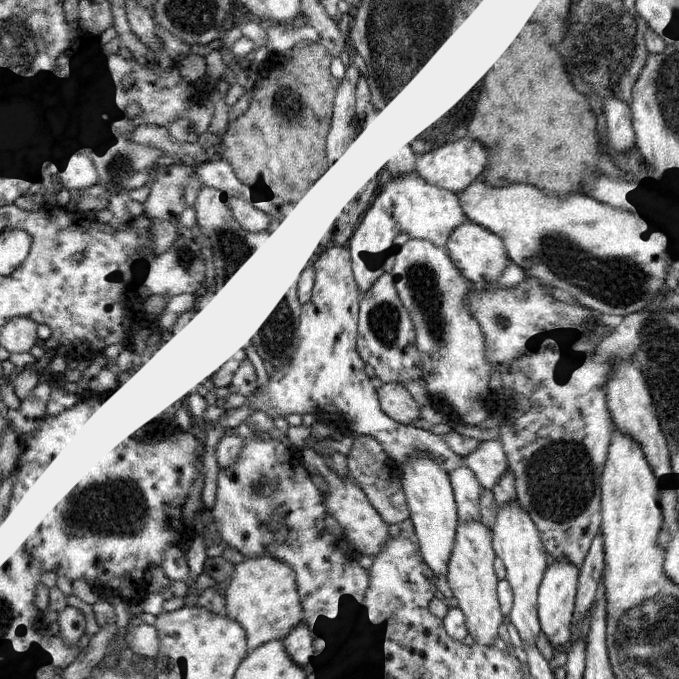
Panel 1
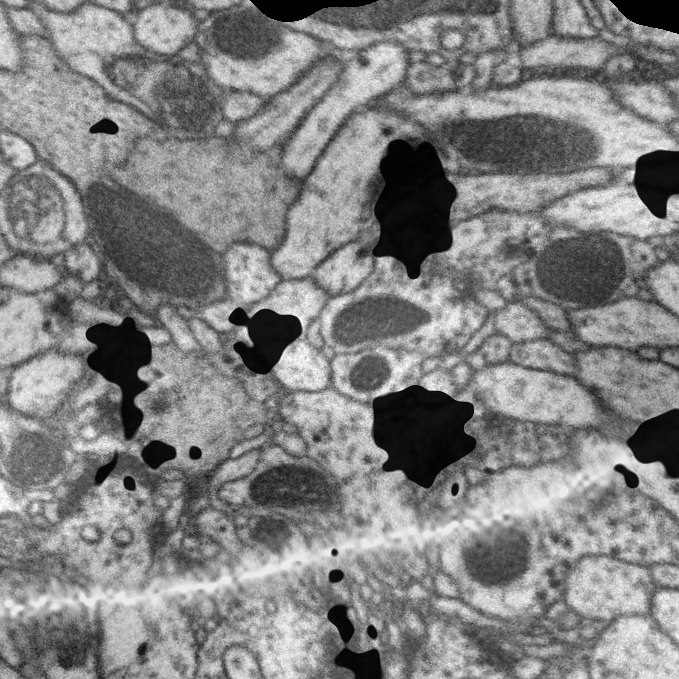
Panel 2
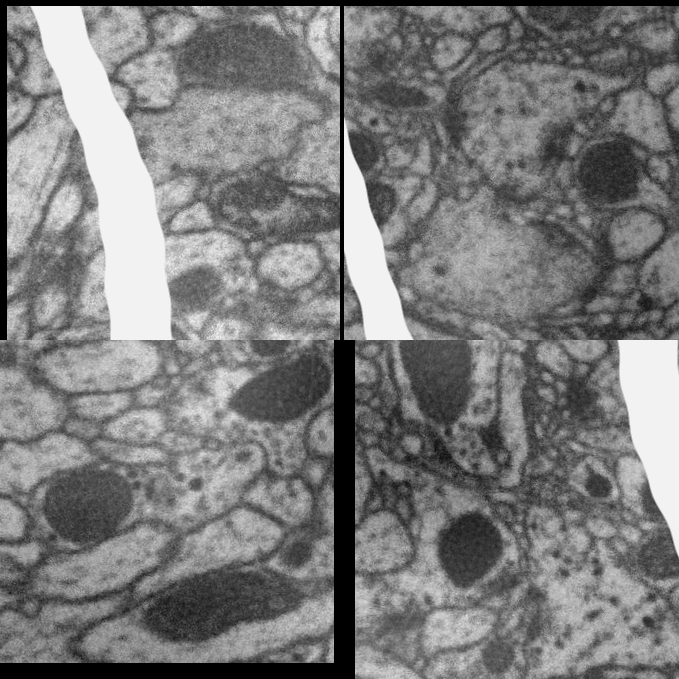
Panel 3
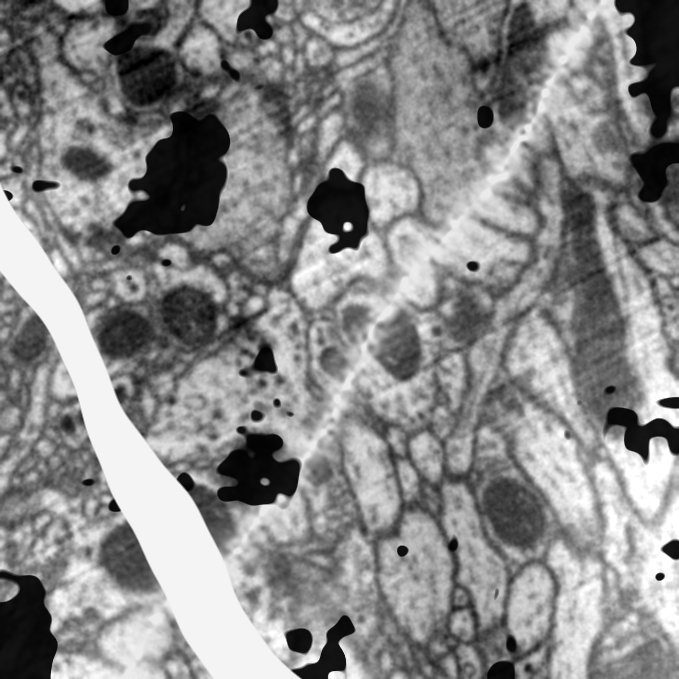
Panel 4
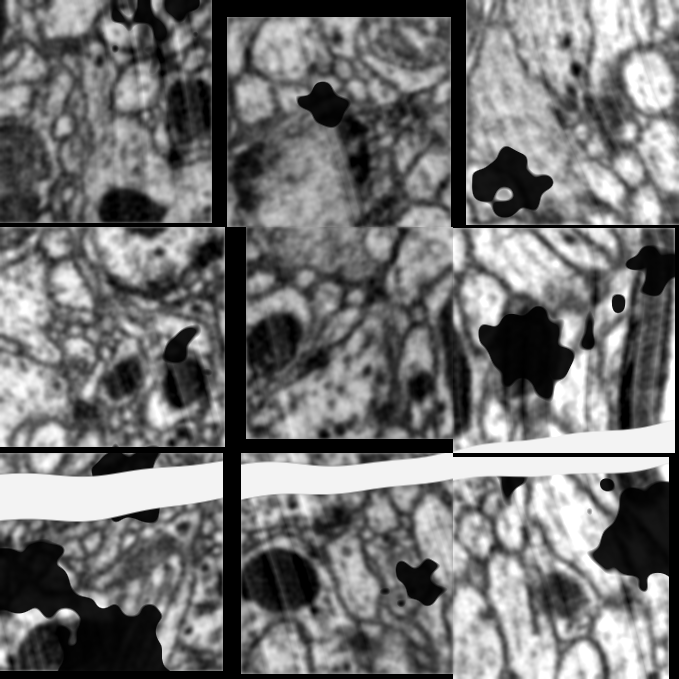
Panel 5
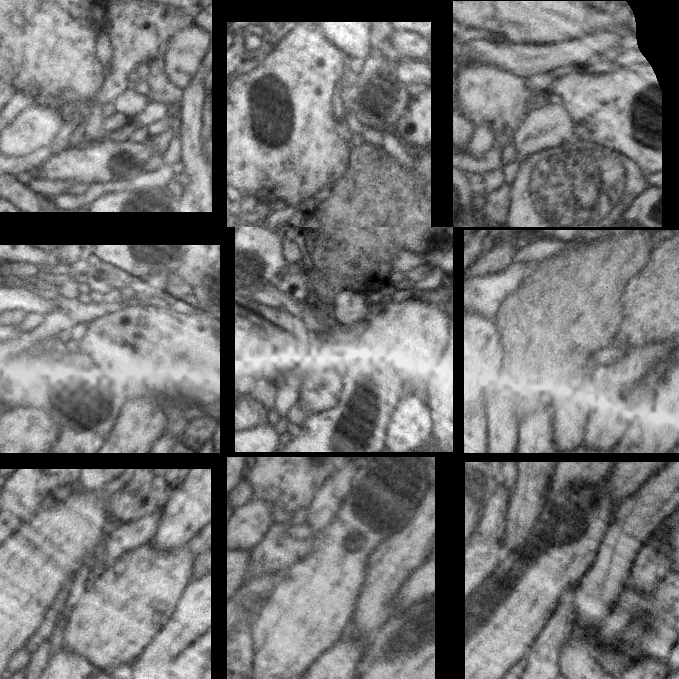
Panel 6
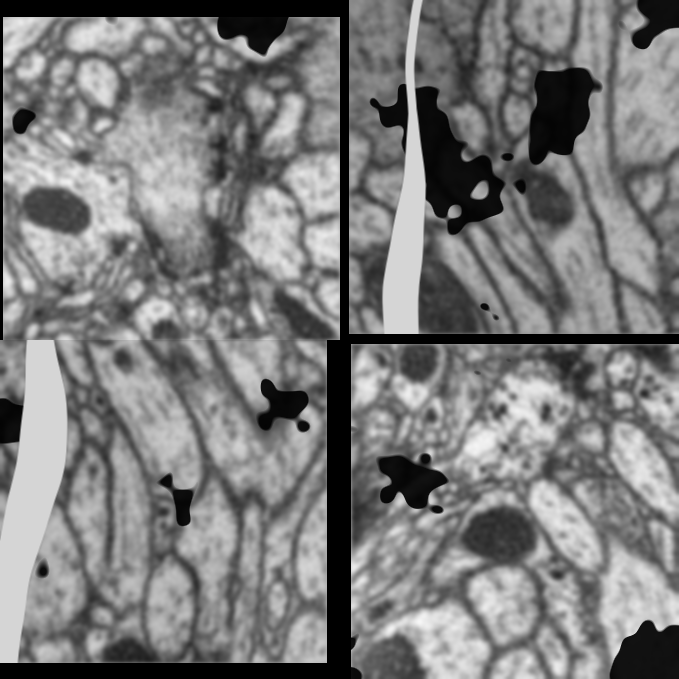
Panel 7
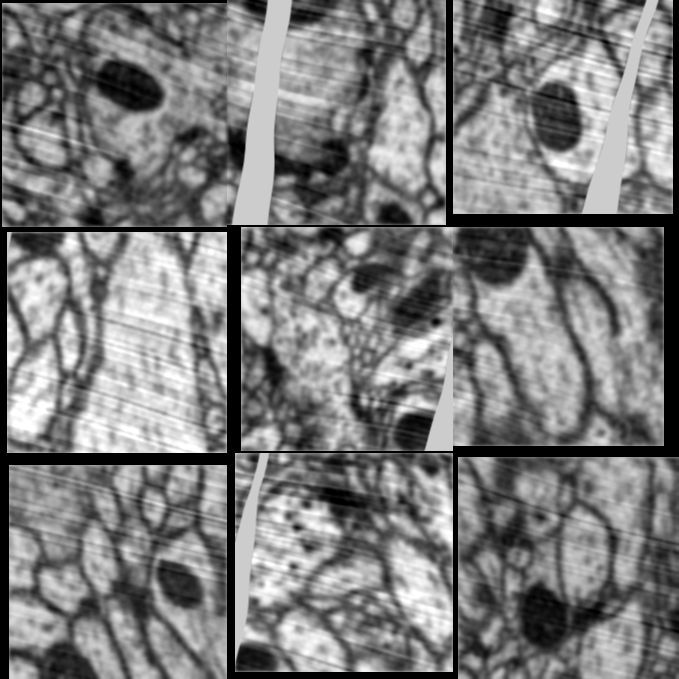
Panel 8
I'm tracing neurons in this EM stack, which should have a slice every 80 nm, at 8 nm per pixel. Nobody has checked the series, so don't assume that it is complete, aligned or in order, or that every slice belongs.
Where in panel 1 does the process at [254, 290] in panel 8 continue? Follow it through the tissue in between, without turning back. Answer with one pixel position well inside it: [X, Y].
[20, 336]

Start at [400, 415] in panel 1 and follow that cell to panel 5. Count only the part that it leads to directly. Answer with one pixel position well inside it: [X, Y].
[405, 492]

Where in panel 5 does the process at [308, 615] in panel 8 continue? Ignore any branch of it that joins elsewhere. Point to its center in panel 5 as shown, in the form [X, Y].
[359, 588]

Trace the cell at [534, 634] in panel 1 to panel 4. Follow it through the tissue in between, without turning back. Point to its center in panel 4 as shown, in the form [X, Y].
[484, 574]

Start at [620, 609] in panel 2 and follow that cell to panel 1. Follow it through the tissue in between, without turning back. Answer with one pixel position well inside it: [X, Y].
[262, 591]

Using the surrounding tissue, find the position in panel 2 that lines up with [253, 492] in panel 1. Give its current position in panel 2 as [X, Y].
[503, 567]

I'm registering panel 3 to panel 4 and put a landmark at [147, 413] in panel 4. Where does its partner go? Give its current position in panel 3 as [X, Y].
[577, 510]

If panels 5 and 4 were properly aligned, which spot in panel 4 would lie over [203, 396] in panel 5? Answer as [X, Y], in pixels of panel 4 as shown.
[136, 355]

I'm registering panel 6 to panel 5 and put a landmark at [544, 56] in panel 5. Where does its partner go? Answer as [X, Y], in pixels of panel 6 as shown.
[640, 304]

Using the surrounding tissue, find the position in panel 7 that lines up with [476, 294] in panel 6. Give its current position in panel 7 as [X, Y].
[279, 153]

